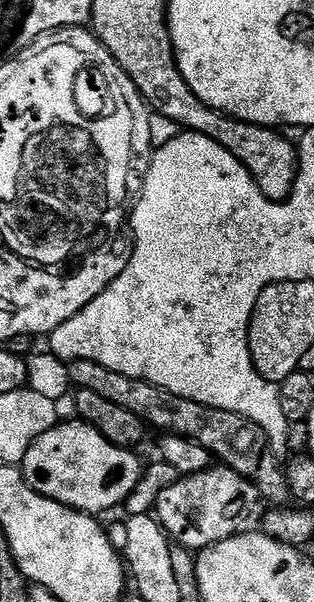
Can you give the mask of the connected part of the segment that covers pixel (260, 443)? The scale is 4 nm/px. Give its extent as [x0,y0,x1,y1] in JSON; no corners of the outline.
[69,360,291,506]

